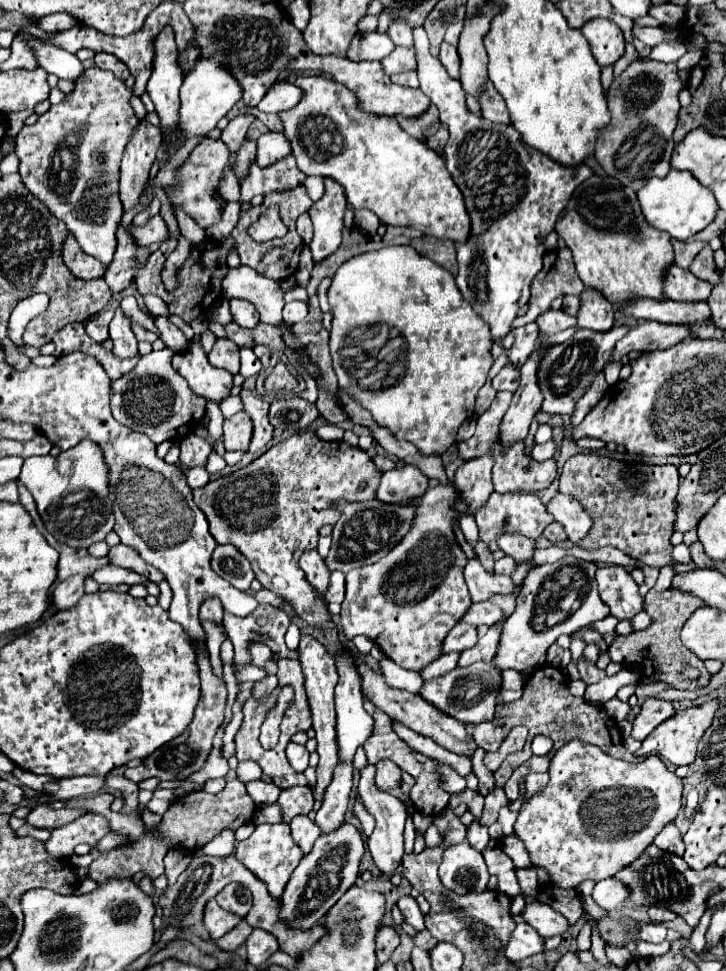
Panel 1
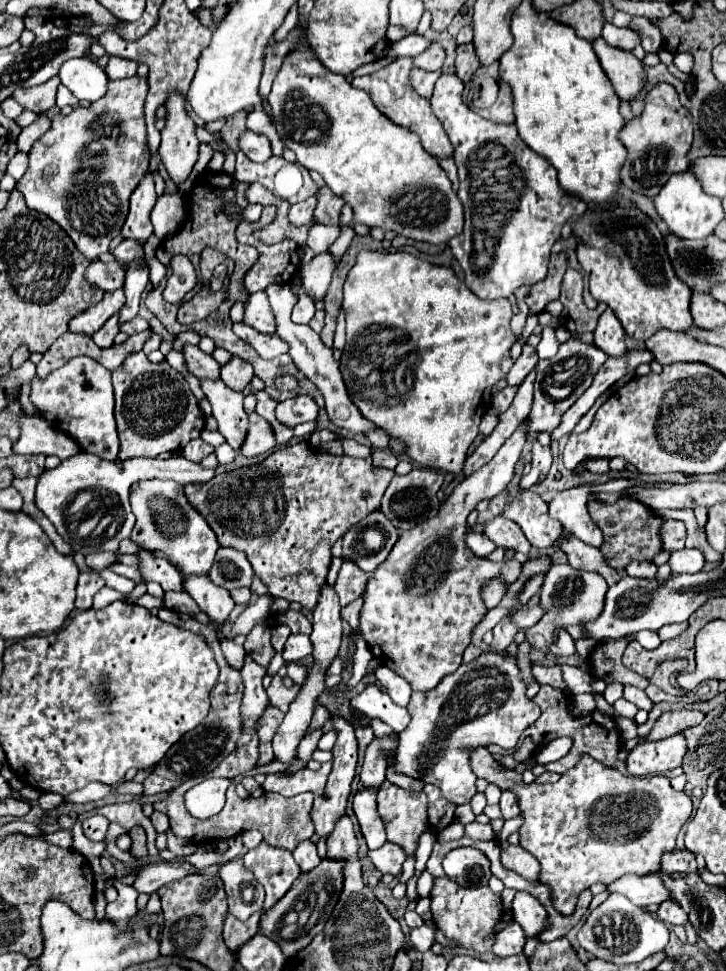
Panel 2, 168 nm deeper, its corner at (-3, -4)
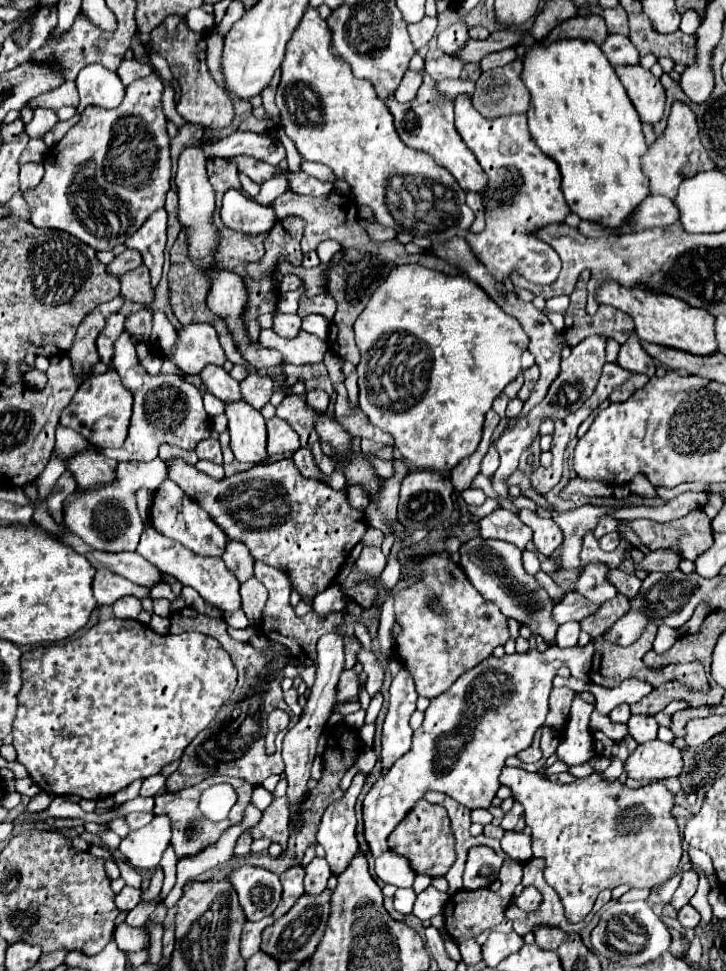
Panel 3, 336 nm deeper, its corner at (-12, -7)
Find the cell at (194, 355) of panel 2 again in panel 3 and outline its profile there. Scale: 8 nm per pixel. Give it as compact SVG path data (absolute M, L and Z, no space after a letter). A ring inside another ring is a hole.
M215 365L205 367L201 371L201 381L203 381L203 385L207 387L209 393L213 393L215 397L219 397L225 403L241 399L239 383L229 373L225 373L221 367L215 367Z

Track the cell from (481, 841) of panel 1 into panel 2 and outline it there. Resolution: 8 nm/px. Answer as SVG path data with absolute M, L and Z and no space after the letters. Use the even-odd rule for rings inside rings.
M470 822L464 828L466 836L472 840L492 840L494 838L494 830L490 824L478 824L478 822Z

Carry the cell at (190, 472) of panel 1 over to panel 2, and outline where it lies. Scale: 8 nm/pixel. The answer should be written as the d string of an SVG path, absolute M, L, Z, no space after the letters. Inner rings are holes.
M78 452L62 460L60 466L52 470L44 470L38 476L36 506L48 516L48 520L54 524L56 532L62 536L64 542L72 544L72 536L74 536L74 546L72 546L74 552L80 552L84 556L94 554L94 552L116 552L120 540L128 538L134 528L134 514L130 512L130 504L128 504L128 488L136 480L160 478L160 480L174 480L184 486L192 482L208 482L213 477L214 469L203 468L200 464L182 458L182 456L172 456L168 460L130 458L124 462L120 460L108 462L96 454ZM80 490L90 490L92 500L84 506L84 512L74 514L74 534L72 534L72 516L66 514L66 508Z

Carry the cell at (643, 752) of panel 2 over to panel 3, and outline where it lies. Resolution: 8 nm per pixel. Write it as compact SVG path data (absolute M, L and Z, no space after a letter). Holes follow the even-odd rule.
M655 739L637 745L637 749L625 761L625 775L629 779L659 781L667 777L677 777L681 773L681 767L681 749Z

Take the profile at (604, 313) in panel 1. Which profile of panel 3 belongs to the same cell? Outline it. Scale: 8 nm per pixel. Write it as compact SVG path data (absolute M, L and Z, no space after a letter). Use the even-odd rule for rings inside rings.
M631 333L625 345L621 345L619 351L619 365L631 373L645 373L647 377L655 375L655 361L645 353L645 349L639 343L637 333Z

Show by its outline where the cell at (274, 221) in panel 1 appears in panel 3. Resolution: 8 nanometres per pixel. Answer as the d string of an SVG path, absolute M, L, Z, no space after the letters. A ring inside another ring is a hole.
M287 191L273 201L273 209L279 219L301 217L305 221L305 235L301 240L303 253L316 250L317 245L323 241L323 237L337 237L337 241L345 247L343 259L329 269L329 277L327 277L327 291L337 301L337 313L329 327L327 345L329 345L329 349L333 347L333 351L341 359L351 361L353 365L359 363L359 349L353 339L353 323L359 317L359 313L365 309L365 305L367 305L369 297L375 293L377 285L381 285L381 281L389 275L389 269L393 269L397 265L405 265L405 263L421 263L425 267L431 267L431 269L443 273L445 261L441 261L439 257L435 257L431 253L421 255L421 261L419 261L417 259L419 255L409 255L405 251L405 245L399 243L397 239L383 241L383 243L371 241L365 227L361 227L357 221L357 205L355 205L353 197L349 197L349 195L329 193L325 197L305 197L305 195Z

